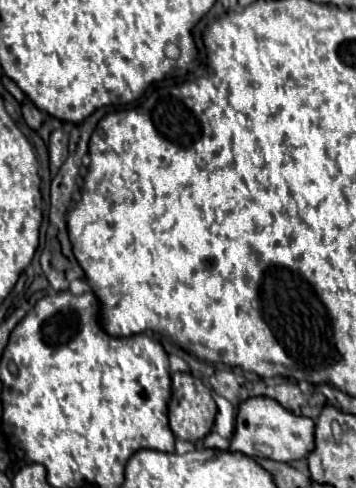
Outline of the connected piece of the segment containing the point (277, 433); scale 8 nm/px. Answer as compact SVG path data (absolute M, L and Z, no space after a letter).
M249 397L237 407L237 433L231 441L231 451L257 455L273 461L295 461L307 457L315 447L315 423L285 409L271 397Z

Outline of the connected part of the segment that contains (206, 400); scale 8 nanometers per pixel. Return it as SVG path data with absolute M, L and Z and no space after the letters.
M187 373L173 375L169 423L177 439L191 443L205 439L213 427L215 413L217 405L201 379Z

